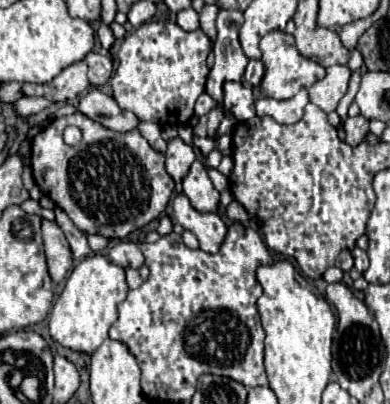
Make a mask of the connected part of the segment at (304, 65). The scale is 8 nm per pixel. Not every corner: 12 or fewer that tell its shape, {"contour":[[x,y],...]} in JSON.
{"contour":[[272,30],[260,40],[266,74],[260,90],[292,98],[326,76],[298,54],[294,36]]}

